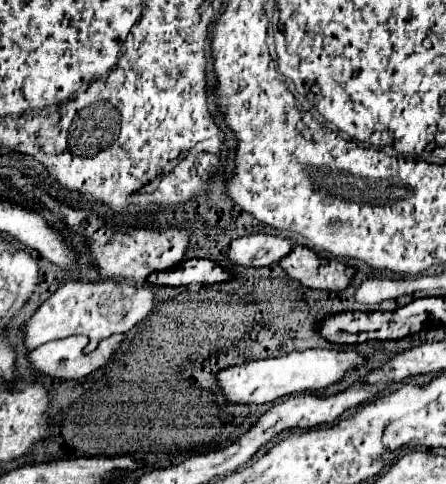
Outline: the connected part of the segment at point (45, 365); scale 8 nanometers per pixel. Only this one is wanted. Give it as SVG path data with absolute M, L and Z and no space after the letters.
M76 335L76 337L66 337L66 339L58 339L58 341L50 341L38 349L34 349L30 353L30 361L36 369L40 369L46 375L52 377L62 377L62 379L80 379L86 377L90 373L94 373L96 369L104 367L110 357L116 353L116 349L120 347L124 335L112 335L110 339L104 339L92 353L84 353L86 347L86 337L84 335Z

